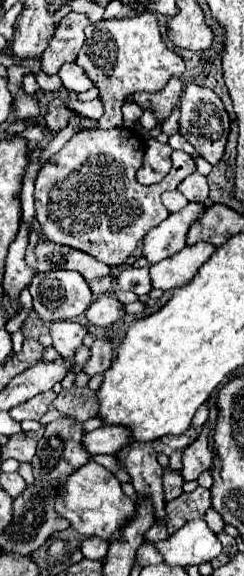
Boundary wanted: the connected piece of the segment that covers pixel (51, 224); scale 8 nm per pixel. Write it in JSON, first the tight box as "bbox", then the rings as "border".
{"bbox":[35,127,197,267],"border":[[[117,127],[117,129],[87,129],[75,133],[65,147],[55,153],[39,171],[35,181],[35,209],[37,209],[37,221],[47,237],[47,241],[53,241],[57,245],[67,245],[73,249],[79,249],[83,253],[93,255],[95,259],[111,265],[121,267],[139,247],[141,237],[149,233],[149,229],[155,229],[161,221],[169,217],[169,211],[161,203],[161,195],[165,191],[177,189],[177,185],[191,173],[197,171],[195,161],[185,151],[175,151],[171,155],[173,167],[169,175],[155,185],[141,185],[137,181],[137,169],[141,169],[145,157],[145,137],[139,131],[133,131],[129,127]]]}

